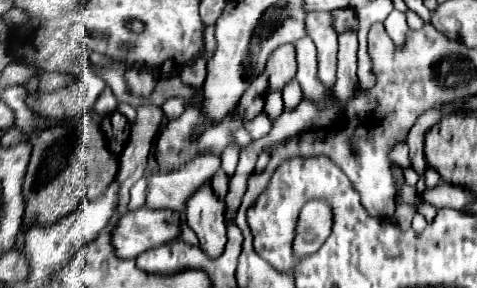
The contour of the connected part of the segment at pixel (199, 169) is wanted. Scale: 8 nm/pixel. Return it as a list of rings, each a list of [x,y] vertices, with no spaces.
[[[202,154],[174,172],[158,170],[148,178],[146,208],[184,210],[188,198],[220,168],[220,158]]]

